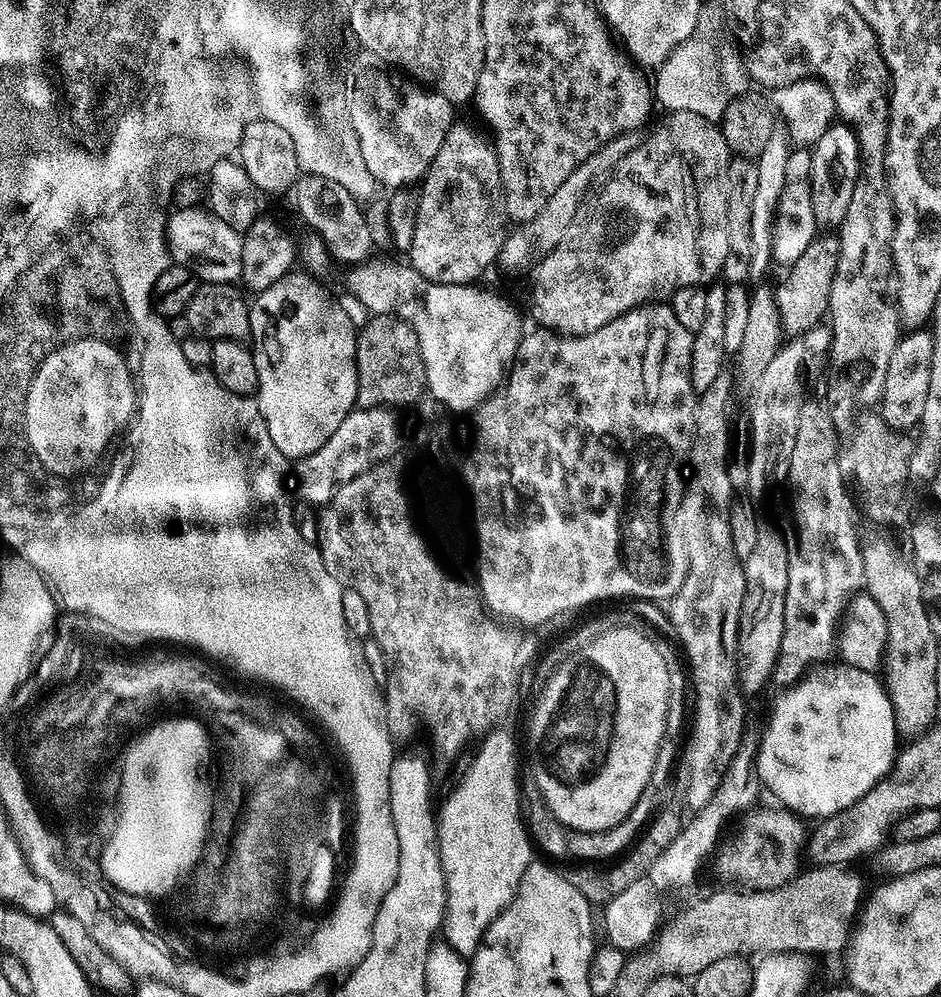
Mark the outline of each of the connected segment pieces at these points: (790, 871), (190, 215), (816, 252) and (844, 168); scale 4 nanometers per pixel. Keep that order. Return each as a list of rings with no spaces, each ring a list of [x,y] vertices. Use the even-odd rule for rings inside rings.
[[[768,808],[756,811],[749,811],[743,817],[745,820],[740,828],[740,837],[725,846],[724,856],[728,861],[724,864],[724,872],[728,876],[736,875],[740,883],[737,885],[741,889],[765,892],[771,888],[781,888],[797,875],[800,860],[805,855],[806,829],[805,821],[794,812],[771,812]]]
[[[200,206],[176,208],[173,213],[166,220],[166,247],[169,257],[177,265],[190,269],[197,281],[231,285],[239,275],[240,261],[237,253],[228,249],[229,237],[222,231],[220,221]]]
[[[824,234],[819,238],[812,239],[810,246],[802,250],[802,258],[798,262],[787,265],[784,281],[774,288],[776,305],[780,311],[780,326],[789,337],[800,338],[803,332],[808,332],[820,319],[828,316],[828,299],[830,298],[830,282],[832,281],[834,270],[836,269],[836,254],[840,249],[840,243],[837,237],[832,234]]]
[[[836,122],[825,127],[822,138],[818,138],[818,142],[811,145],[810,151],[812,157],[808,186],[816,227],[820,230],[839,229],[842,218],[846,218],[846,206],[850,206],[850,194],[854,192],[856,178],[862,168],[859,139],[849,125]]]

